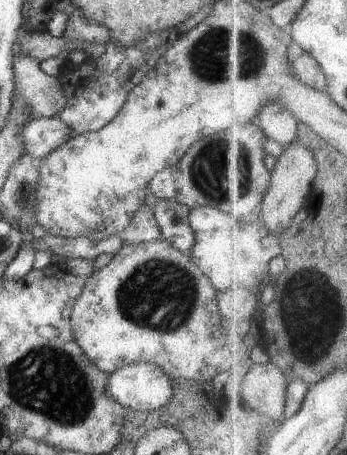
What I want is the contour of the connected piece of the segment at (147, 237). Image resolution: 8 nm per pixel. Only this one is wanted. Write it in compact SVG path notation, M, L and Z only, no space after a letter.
M143 204L131 218L130 224L118 234L123 245L139 245L161 237L153 208Z

